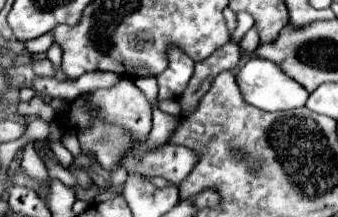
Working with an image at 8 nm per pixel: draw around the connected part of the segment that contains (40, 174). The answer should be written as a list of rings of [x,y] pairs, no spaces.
[[[28,143],[24,147],[24,155],[22,155],[22,169],[26,175],[30,175],[36,181],[48,181],[48,171],[44,167],[44,161],[38,157],[38,153],[34,151],[34,145]]]

